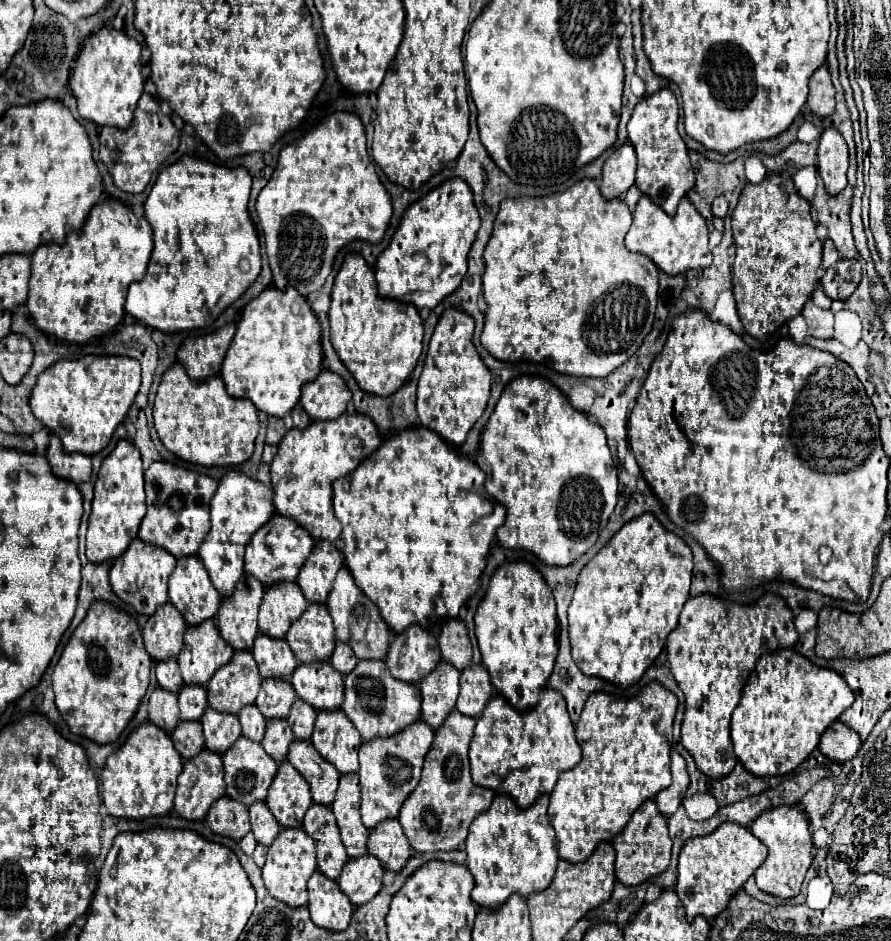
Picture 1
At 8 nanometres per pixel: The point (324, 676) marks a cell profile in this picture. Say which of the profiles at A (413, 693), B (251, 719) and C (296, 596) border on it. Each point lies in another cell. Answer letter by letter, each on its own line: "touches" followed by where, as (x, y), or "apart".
A: touches (343, 691)
B: apart
C: apart

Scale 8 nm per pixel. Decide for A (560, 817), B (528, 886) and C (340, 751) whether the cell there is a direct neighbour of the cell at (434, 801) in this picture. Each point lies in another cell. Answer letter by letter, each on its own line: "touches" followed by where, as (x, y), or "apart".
A: apart
B: touches (476, 817)
C: apart

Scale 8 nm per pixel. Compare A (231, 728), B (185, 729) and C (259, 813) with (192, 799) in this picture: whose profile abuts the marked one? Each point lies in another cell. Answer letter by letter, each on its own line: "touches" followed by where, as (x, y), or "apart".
A: touches (213, 751)
B: touches (194, 756)
C: apart

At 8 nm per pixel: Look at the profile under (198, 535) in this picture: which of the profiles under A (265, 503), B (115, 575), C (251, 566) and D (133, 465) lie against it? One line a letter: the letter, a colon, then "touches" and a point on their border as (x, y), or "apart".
A: touches (209, 517)
B: touches (158, 546)
C: apart
D: touches (145, 503)

